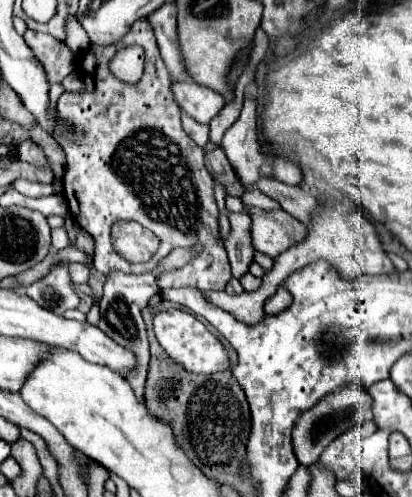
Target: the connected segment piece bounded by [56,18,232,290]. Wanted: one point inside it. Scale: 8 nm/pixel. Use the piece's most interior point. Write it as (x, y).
(129, 159)

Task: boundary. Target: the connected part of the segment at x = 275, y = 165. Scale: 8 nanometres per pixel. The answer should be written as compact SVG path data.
M244 96L244 106L242 106L242 116L238 118L238 122L224 134L222 138L222 148L230 160L230 164L234 166L234 170L238 172L242 184L246 190L254 188L256 180L260 176L274 176L276 180L284 182L284 184L290 184L290 186L300 186L304 176L302 176L302 170L298 168L298 164L294 164L292 160L286 160L286 158L280 158L280 156L270 156L270 154L264 154L260 148L260 142L258 142L258 124L256 124L256 100Z

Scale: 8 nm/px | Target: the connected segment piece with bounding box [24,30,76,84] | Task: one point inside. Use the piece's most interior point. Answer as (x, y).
(57, 58)

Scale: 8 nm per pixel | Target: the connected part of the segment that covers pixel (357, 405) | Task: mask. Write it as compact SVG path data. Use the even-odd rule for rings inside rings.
M350 384L348 388L344 388L340 392L330 392L320 402L316 402L312 408L302 412L302 416L296 420L296 424L292 428L294 456L298 458L300 464L310 466L312 462L316 462L320 458L320 454L326 450L326 446L332 440L336 440L346 430L352 430L370 420L374 420L372 396L370 396L368 388L364 388L364 384Z

